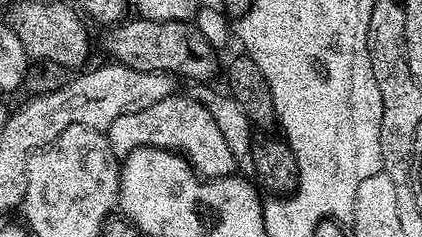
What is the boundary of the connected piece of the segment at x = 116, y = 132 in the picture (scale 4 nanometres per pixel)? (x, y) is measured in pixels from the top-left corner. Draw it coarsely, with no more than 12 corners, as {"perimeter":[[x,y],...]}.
{"perimeter":[[175,95],[120,115],[115,147],[181,153],[203,179],[236,162],[208,107]]}

